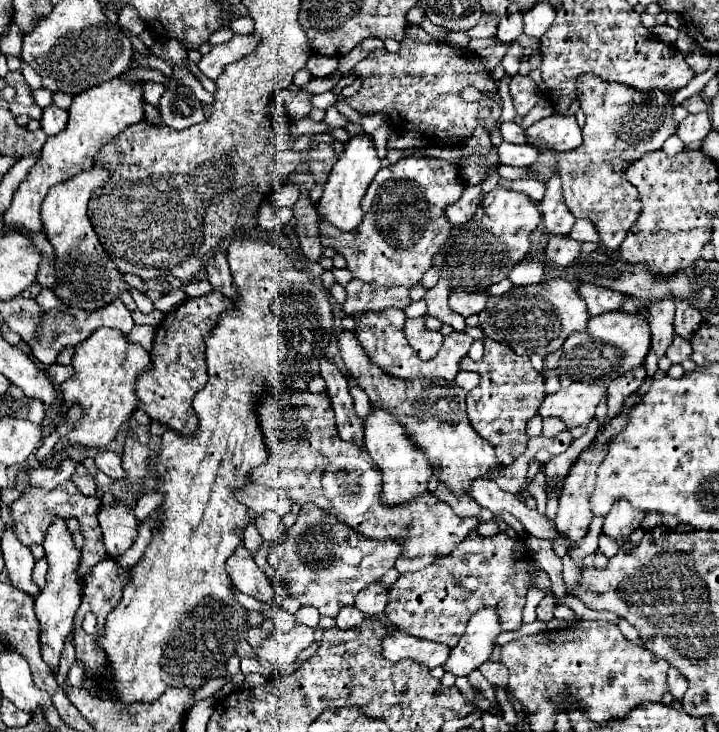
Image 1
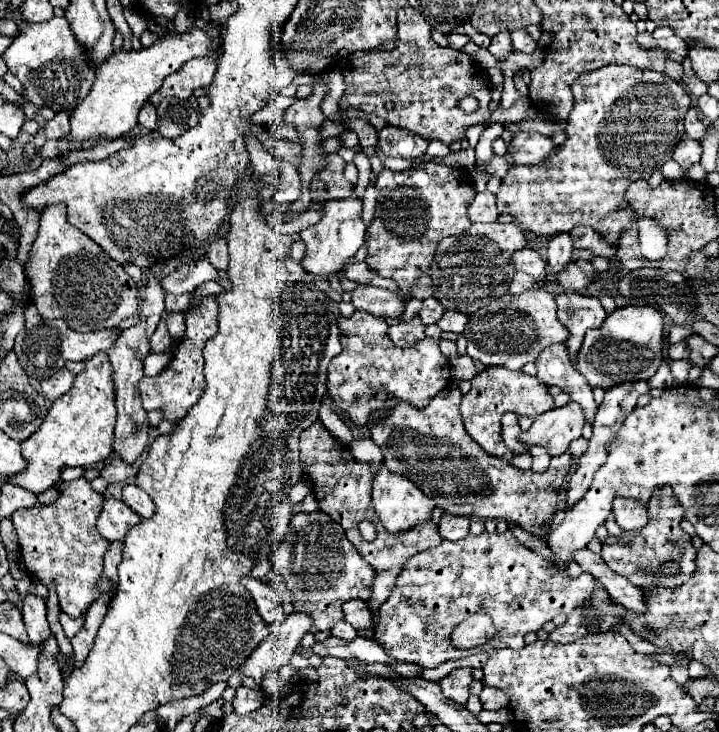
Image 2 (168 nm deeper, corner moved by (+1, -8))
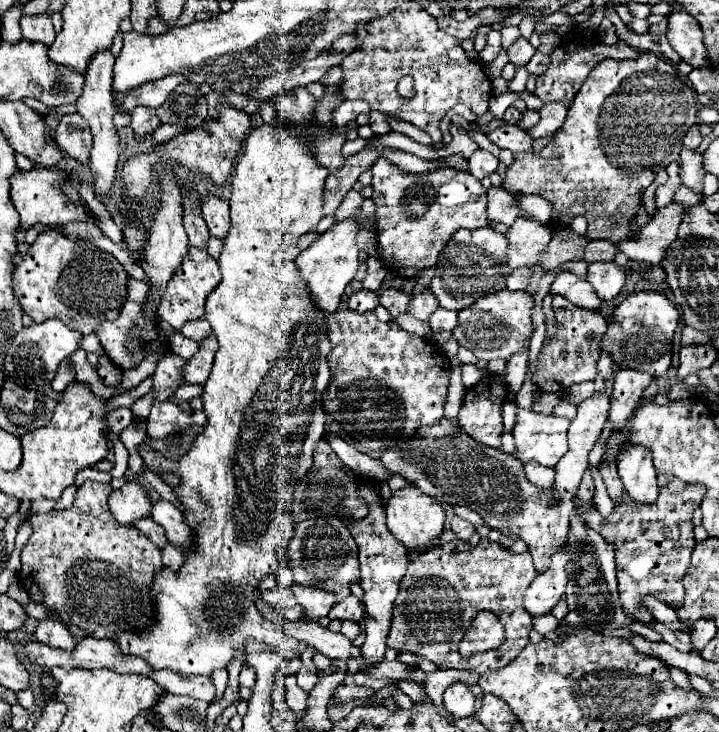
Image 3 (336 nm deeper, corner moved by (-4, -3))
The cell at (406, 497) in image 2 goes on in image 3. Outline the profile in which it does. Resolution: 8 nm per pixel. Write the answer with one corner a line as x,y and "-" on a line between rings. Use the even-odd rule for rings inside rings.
406,487
394,491
386,507
386,523
390,533
408,549
408,551
426,551
440,545
440,535
444,531
444,509
432,497
416,491
416,487

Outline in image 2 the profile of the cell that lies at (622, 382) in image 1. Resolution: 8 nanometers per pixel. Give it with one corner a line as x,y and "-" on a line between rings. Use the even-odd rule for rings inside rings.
625,382
625,384
619,384
615,388
609,388
605,392
605,400
603,404
599,406
597,410
597,416
595,416
595,422
593,422
593,436
589,440
589,448
587,452
579,458
575,470
569,474
569,488
565,490
565,508
563,510
571,510
587,492
587,488
591,486
591,480
593,480
593,474
595,470
607,460
607,452
609,452
609,446
615,438
615,434
619,432
619,428
623,426
623,420
633,412
633,408
637,406
637,398
641,394
647,394
649,392
649,384
647,382

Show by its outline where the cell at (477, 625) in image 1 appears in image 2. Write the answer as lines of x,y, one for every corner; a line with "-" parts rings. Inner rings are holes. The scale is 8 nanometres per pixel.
455,668
451,674
439,680
439,686
445,694
445,698
463,704
469,698
469,684
473,682
473,668

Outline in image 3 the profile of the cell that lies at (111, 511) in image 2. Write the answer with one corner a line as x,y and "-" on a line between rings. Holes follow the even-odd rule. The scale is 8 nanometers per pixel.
128,481
120,489
112,491
108,499
114,519
122,525
132,525
142,517
148,517
152,511
152,499
144,485

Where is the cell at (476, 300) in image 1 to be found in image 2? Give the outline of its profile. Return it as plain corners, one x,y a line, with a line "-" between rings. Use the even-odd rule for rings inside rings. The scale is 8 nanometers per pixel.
445,310
445,314
443,314
443,318
439,320
439,328
441,330
449,330
449,332
463,332
465,330
465,326
467,326
467,320
469,320
469,316
467,314
463,314
463,312
457,312
457,310

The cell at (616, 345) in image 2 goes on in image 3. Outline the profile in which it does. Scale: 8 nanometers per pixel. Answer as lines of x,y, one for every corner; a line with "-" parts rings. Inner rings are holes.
658,291
632,293
614,309
614,323
608,325
602,351
610,353
612,359
626,369
648,371
654,377
660,377
672,365
672,337
678,321
680,313
666,295

